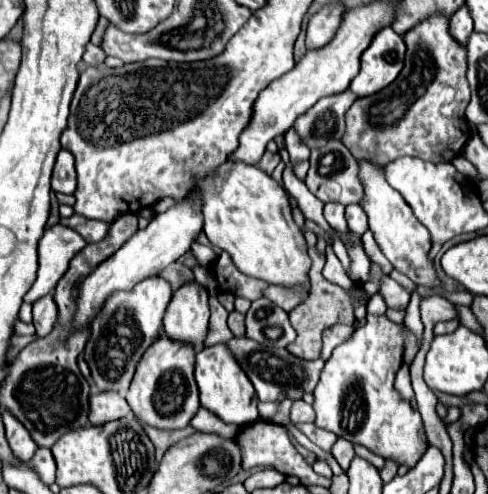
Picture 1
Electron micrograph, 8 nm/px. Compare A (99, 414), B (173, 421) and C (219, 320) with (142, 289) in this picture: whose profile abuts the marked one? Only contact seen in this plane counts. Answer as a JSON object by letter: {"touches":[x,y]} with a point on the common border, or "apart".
{"A":{"touches":[111,389]},"B":{"touches":[148,347]},"C":"apart"}

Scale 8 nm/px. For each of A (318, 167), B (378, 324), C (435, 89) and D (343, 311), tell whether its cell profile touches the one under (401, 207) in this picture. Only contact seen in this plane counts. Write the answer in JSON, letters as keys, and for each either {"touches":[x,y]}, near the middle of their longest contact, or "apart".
{"A":{"touches":[362,181]},"B":"apart","C":{"touches":[373,162]},"D":"apart"}

